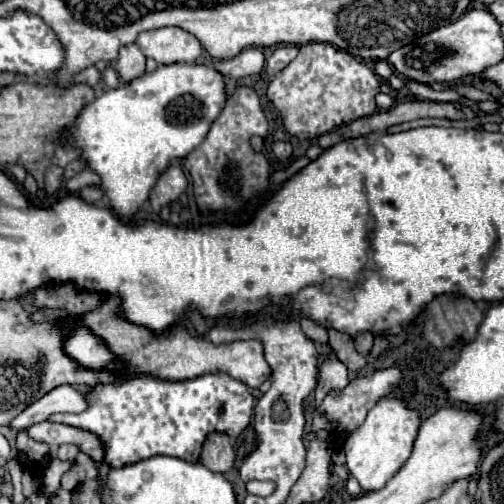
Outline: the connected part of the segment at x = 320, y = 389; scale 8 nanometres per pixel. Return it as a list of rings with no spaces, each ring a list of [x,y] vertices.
[[[330,354],[330,358],[320,366],[320,380],[314,390],[316,406],[320,406],[320,402],[324,402],[324,398],[328,396],[328,390],[344,390],[346,384],[348,384],[346,366],[342,362],[338,362],[336,356]]]

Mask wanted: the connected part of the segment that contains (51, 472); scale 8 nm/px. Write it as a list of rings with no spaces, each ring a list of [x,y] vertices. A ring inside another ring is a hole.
[[[54,458],[54,460],[50,460],[50,464],[48,464],[48,468],[44,470],[44,474],[42,474],[42,478],[40,478],[40,488],[42,488],[42,492],[46,494],[46,496],[50,496],[50,494],[54,494],[58,488],[60,488],[60,478],[62,478],[62,474],[66,474],[68,470],[72,470],[76,466],[76,460],[72,458],[72,460],[58,460],[58,458]]]

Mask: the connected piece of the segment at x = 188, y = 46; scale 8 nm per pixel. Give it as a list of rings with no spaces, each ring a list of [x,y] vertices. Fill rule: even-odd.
[[[158,28],[158,30],[148,30],[142,32],[136,40],[140,46],[142,54],[146,58],[154,58],[158,64],[174,64],[174,62],[194,62],[202,54],[202,44],[198,42],[196,36],[182,28]]]

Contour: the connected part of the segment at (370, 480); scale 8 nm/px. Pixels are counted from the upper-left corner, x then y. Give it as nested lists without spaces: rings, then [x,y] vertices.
[[[404,396],[380,398],[380,402],[368,410],[360,430],[354,430],[344,444],[346,466],[356,476],[364,492],[384,488],[386,482],[398,472],[398,468],[408,460],[420,422],[420,412],[408,408],[408,400]]]

